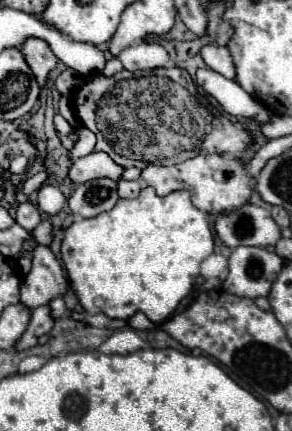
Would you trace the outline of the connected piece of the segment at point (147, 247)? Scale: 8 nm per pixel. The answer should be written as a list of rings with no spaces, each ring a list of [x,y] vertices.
[[[144,187],[142,193],[134,199],[120,199],[118,205],[106,213],[100,213],[92,219],[78,219],[74,221],[66,231],[64,231],[64,237],[62,237],[62,247],[60,247],[60,255],[62,255],[62,261],[64,261],[64,267],[66,267],[66,273],[68,273],[68,279],[70,279],[70,289],[76,293],[80,305],[84,307],[86,313],[90,315],[98,315],[98,313],[104,313],[106,317],[110,319],[130,319],[136,311],[142,311],[150,321],[154,323],[162,323],[164,319],[168,319],[176,307],[180,305],[180,301],[192,291],[192,283],[194,279],[200,275],[200,263],[214,251],[214,237],[212,237],[212,231],[210,231],[210,225],[208,225],[208,219],[206,219],[206,213],[202,213],[200,209],[196,209],[190,201],[190,193],[188,191],[174,191],[166,197],[158,197],[154,193],[152,187]]]

